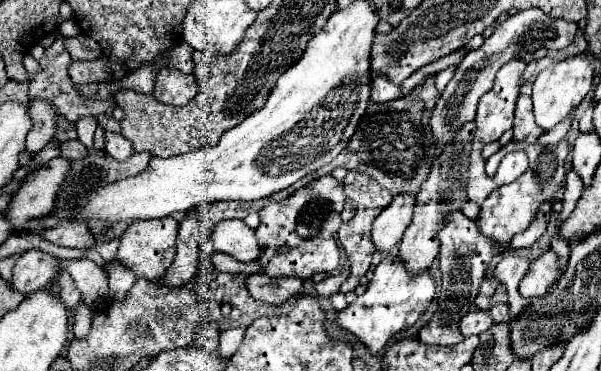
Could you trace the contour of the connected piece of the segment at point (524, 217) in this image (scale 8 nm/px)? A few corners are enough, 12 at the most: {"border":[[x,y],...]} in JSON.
{"border":[[509,143],[487,163],[523,149],[527,171],[495,189],[475,219],[507,247],[557,195],[569,143]]}

